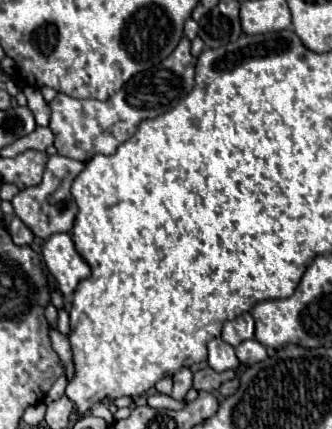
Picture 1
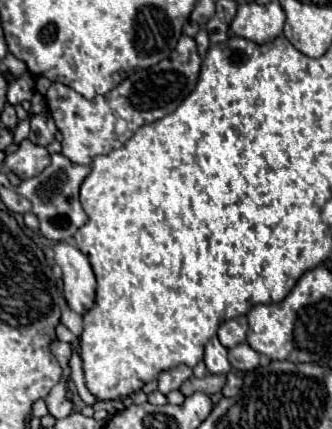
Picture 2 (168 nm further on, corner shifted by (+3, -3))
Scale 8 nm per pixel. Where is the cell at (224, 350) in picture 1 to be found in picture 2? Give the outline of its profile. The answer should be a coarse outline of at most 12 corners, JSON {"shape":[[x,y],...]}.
{"shape":[[213,337],[205,345],[207,371],[227,375],[227,349]]}

